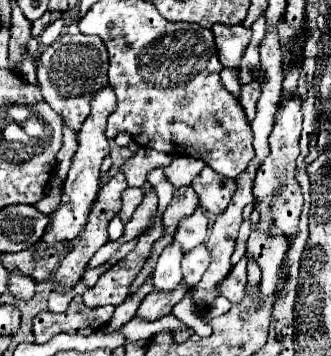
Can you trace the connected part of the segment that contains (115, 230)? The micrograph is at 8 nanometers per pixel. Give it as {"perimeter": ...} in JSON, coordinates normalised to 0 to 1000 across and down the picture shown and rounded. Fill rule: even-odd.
{"perimeter":[[[347,604],[326,629],[329,674],[344,677],[369,663],[375,654],[375,629],[369,626],[360,604]]]}

